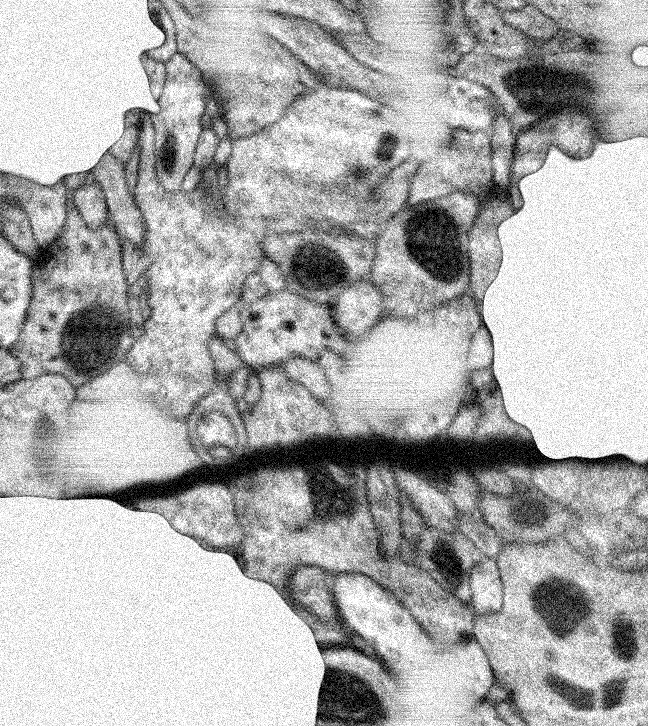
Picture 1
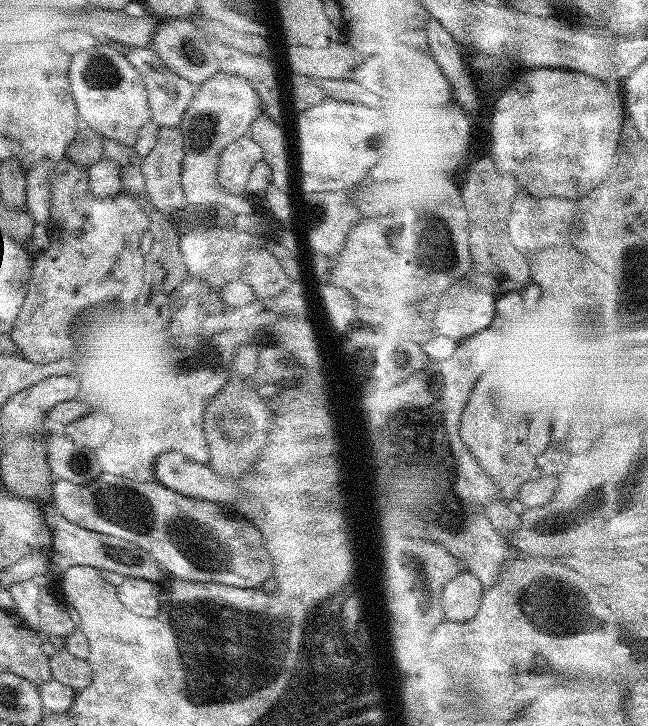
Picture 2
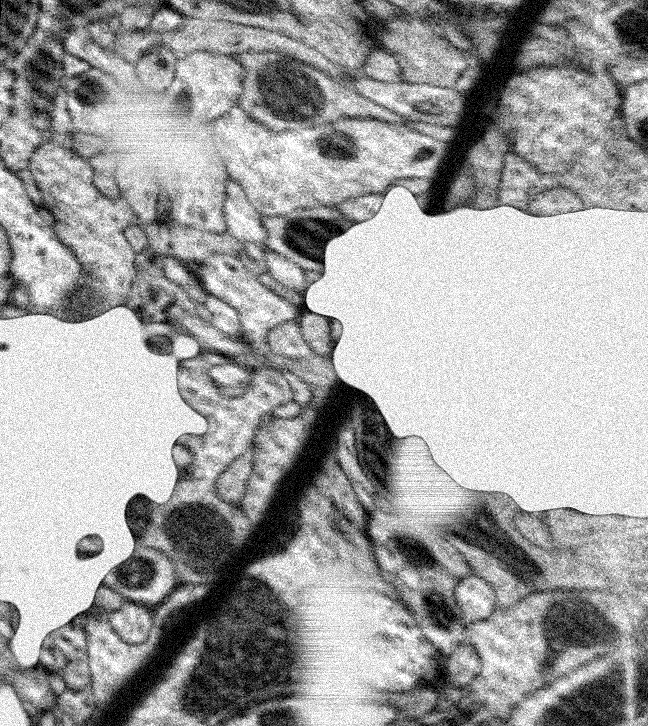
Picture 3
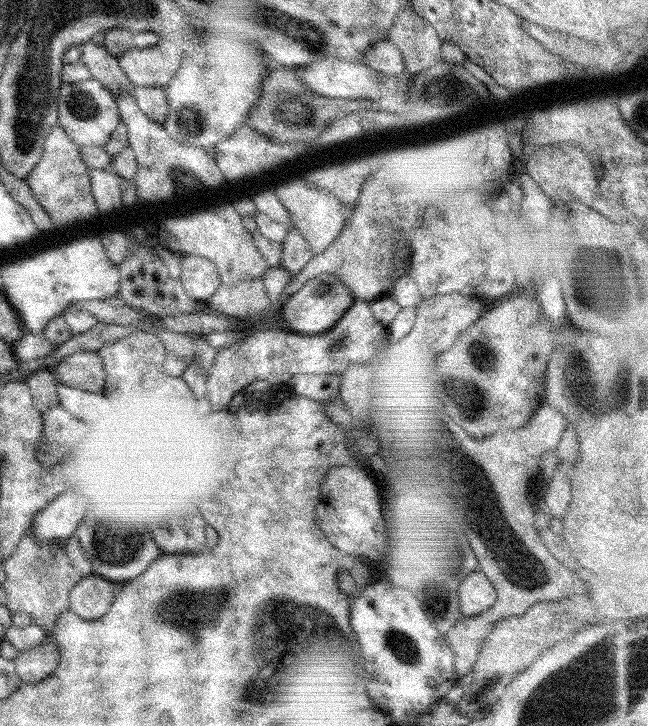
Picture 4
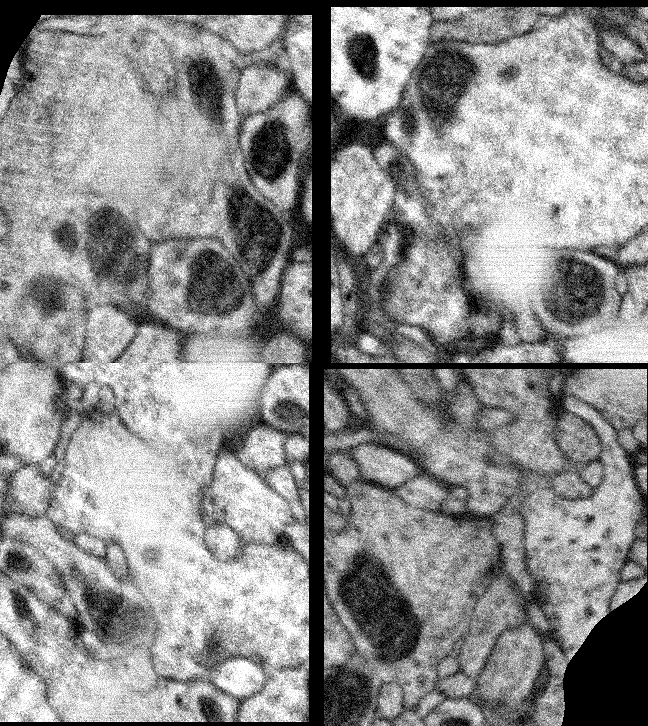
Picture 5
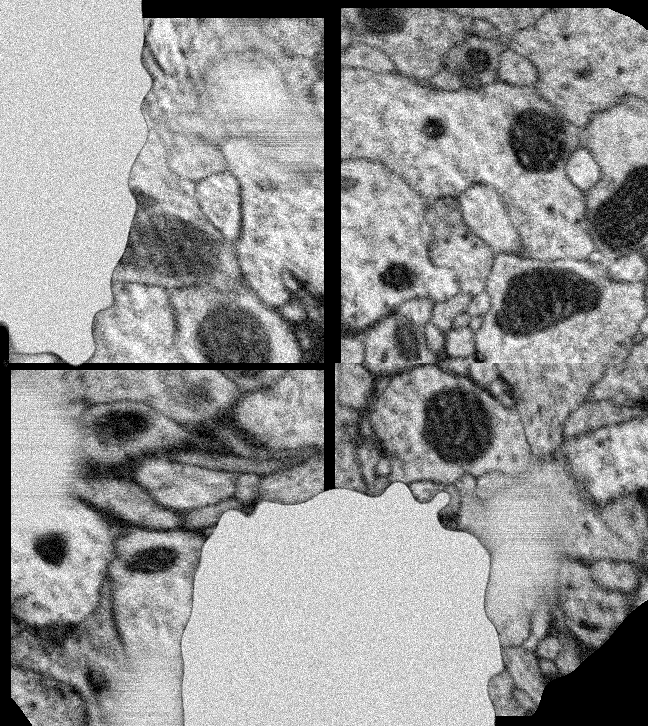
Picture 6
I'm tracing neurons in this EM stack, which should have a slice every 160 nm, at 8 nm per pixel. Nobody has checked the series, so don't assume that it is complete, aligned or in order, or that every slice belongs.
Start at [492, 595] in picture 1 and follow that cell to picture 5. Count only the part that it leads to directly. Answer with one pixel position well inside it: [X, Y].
[257, 87]

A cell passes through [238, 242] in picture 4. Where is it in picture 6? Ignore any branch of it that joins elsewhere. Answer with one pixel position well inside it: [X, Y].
[556, 334]

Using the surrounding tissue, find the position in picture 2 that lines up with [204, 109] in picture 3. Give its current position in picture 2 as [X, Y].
[236, 112]

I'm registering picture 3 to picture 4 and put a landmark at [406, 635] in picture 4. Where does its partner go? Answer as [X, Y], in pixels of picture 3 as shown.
[396, 636]

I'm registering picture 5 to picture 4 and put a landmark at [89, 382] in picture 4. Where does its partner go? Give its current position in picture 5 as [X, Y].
[575, 422]

